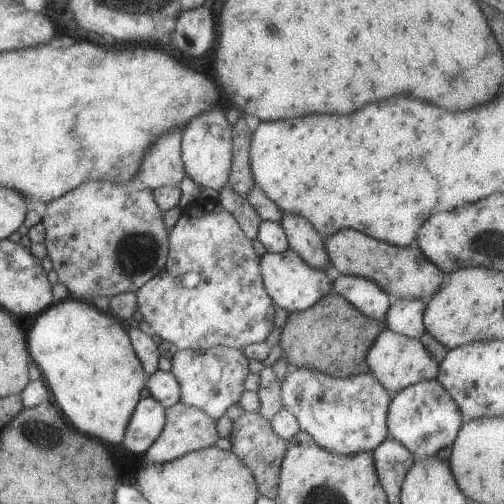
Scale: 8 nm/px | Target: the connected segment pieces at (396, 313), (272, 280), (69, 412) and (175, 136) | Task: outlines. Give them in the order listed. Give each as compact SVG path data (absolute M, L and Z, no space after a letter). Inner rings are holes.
M392 299L385 320L386 328L418 340L427 332L423 323L426 301L420 299Z
M288 248L281 253L265 253L260 258L261 275L266 292L276 306L288 312L301 311L312 306L320 297L332 292L333 283L323 270L307 265L295 250Z
M67 296L38 314L34 326L26 332L28 350L68 424L114 446L124 438L127 422L141 399L140 392L148 377L132 346L128 329L127 323L111 312L98 309L93 302Z
M172 131L161 136L147 151L139 171L137 182L154 190L156 187L180 187L186 171L181 155L182 131Z

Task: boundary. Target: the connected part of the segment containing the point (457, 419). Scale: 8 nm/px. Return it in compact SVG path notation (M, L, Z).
M437 378L420 381L399 390L391 398L387 412L390 438L403 444L416 459L434 457L442 448L453 446L463 424L460 407Z

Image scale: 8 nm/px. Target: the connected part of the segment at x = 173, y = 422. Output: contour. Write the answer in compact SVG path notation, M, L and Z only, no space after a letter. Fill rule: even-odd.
M178 402L166 409L166 424L158 438L142 455L142 467L149 464L164 464L165 462L176 460L189 452L215 446L219 438L217 421L210 418L209 414L199 408L189 407Z

